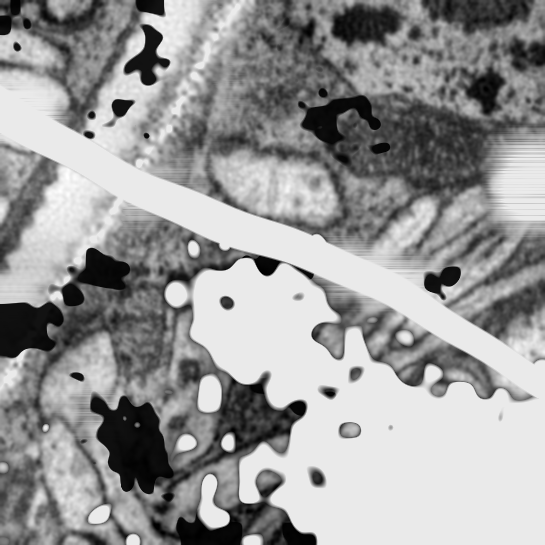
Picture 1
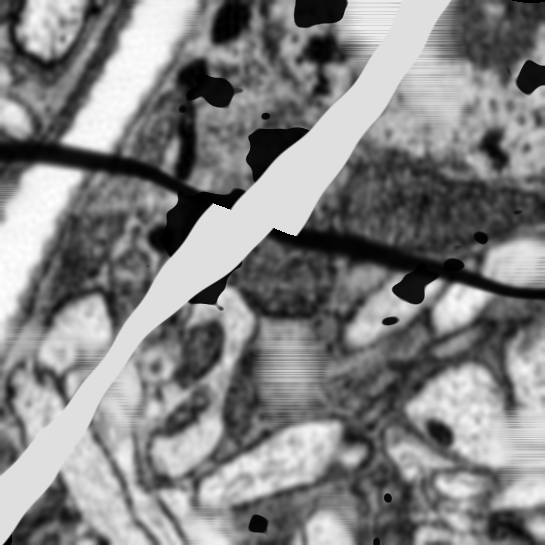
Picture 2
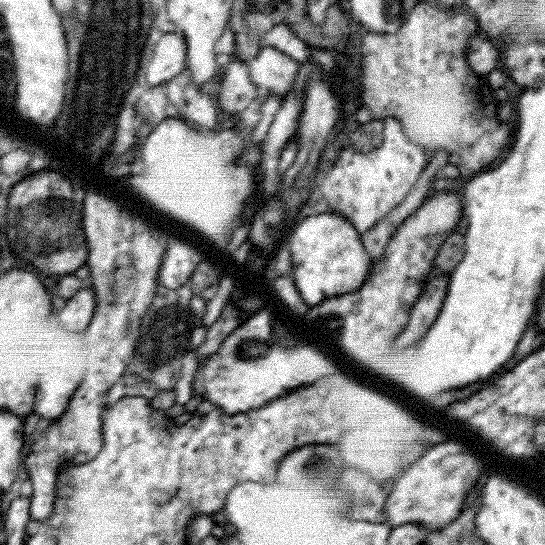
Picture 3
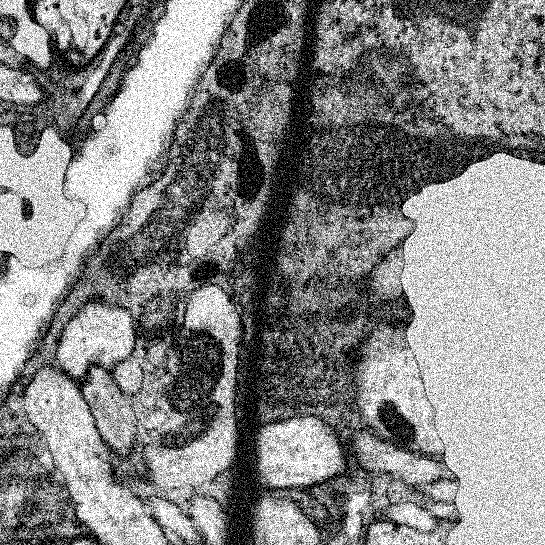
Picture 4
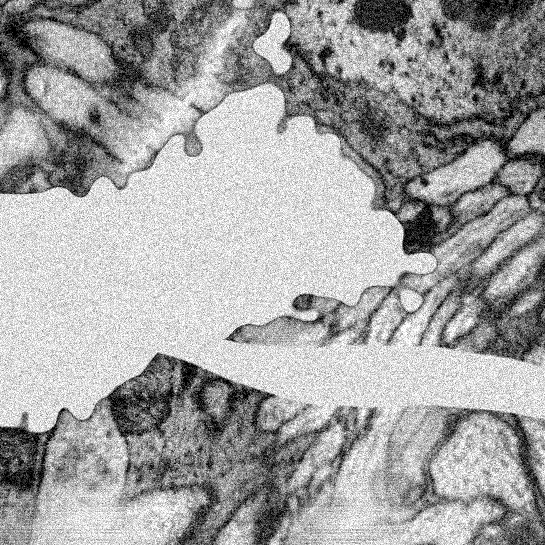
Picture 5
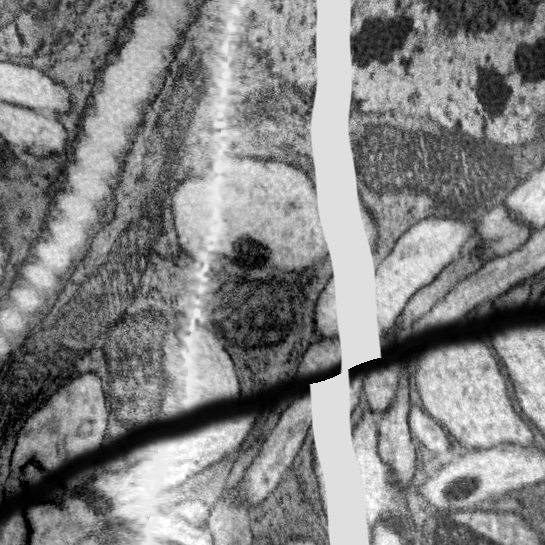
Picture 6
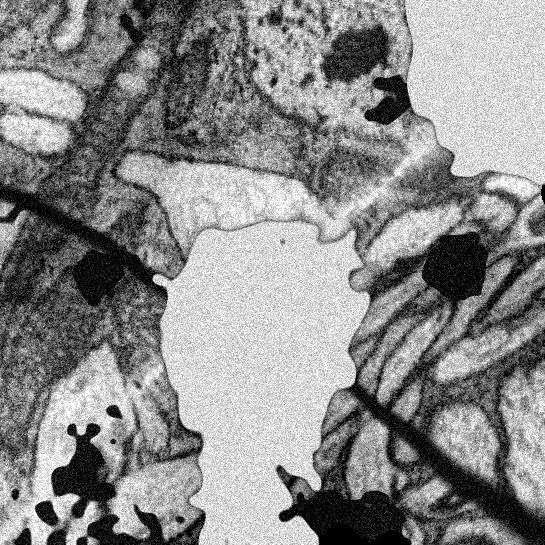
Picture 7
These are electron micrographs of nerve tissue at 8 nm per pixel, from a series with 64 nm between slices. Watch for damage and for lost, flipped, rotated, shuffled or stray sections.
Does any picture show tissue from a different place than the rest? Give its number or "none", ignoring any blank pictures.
3

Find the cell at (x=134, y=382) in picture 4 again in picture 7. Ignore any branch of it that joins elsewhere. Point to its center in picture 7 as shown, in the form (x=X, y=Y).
(x=156, y=432)

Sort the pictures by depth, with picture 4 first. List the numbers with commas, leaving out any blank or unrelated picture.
4, 2, 1, 6, 7, 5

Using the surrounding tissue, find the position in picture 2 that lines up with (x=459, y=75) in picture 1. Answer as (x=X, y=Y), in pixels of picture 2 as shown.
(x=464, y=125)

